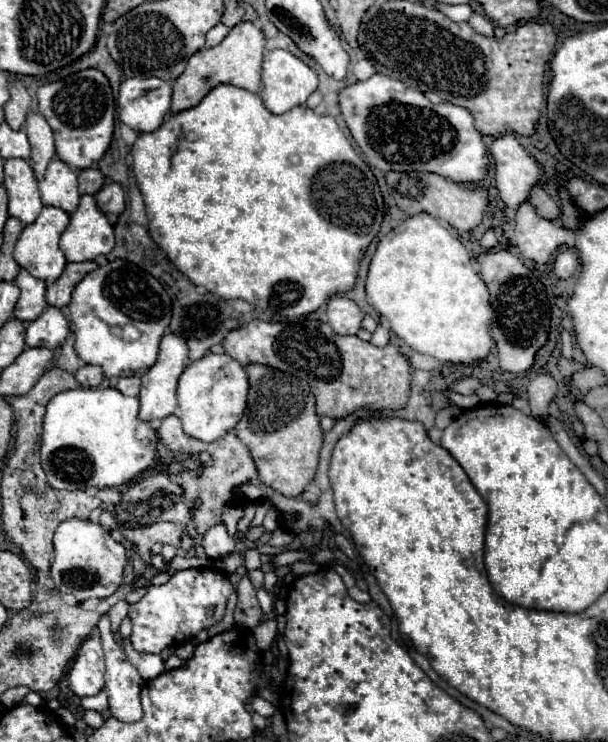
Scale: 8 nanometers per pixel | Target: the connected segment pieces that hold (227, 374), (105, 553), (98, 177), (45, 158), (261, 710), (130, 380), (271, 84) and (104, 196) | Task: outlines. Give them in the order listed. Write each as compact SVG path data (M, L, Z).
M207 353L203 359L189 363L181 373L177 385L179 419L183 423L183 431L189 437L207 443L221 439L239 423L247 405L247 389L249 383L245 367L229 355Z
M77 517L63 521L53 535L53 547L55 559L51 565L51 579L61 593L71 593L77 597L77 601L87 601L91 597L103 599L113 595L121 585L127 565L125 547L99 523Z
M91 167L91 169L85 169L79 173L79 187L81 187L81 195L95 195L105 183L105 177L103 173L97 169L97 167Z
M29 113L25 121L25 133L31 143L31 169L35 177L41 181L43 173L49 165L49 161L55 157L55 143L53 143L53 131L43 115Z
M259 695L253 697L251 705L253 705L253 709L255 709L259 715L263 715L263 717L271 717L271 715L277 711L277 707L275 707L271 701L267 701L267 699L259 697Z
M137 375L133 377L121 377L119 383L117 383L117 389L123 393L123 395L133 395L137 397L139 395L139 389L141 389L141 379Z
M275 49L275 51L265 51L263 57L263 91L259 93L265 107L271 113L285 113L297 105L303 105L307 97L317 89L317 73L307 67L301 59L291 55L289 51Z
M109 183L105 185L97 195L95 195L95 201L97 201L97 207L107 215L107 213L113 213L113 215L121 215L125 211L125 193L121 189L119 183Z

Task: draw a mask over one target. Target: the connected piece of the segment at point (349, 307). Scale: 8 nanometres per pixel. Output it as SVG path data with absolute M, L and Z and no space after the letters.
M331 297L327 303L327 319L335 333L339 335L355 335L361 329L363 311L359 305L345 297Z

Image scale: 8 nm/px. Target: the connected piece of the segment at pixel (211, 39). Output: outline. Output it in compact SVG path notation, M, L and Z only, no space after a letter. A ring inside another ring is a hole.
M217 23L217 25L207 33L207 47L219 45L219 43L225 39L225 35L227 35L229 31L231 31L229 27L225 27L223 23Z

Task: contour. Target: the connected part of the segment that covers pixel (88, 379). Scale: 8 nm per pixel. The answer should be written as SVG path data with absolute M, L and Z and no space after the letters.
M83 365L77 373L75 379L83 385L83 387L97 387L103 381L103 371L97 365Z

